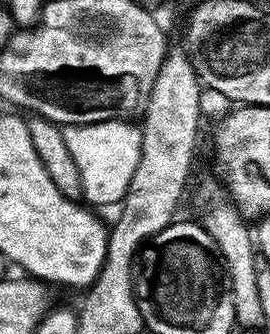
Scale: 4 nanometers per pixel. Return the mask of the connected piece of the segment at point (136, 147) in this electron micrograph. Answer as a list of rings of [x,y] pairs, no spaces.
[[[118,119],[64,126],[67,148],[79,167],[79,175],[83,179],[83,197],[90,206],[116,206],[125,200],[125,192],[131,183],[131,175],[135,175],[135,167],[139,167],[141,154],[141,130],[133,124],[132,120]]]

